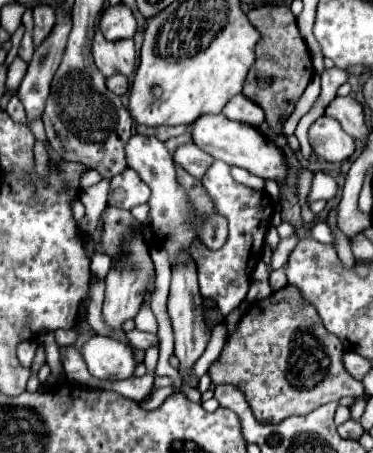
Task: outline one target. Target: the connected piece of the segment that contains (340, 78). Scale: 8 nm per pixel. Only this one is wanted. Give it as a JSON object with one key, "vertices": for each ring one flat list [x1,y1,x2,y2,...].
{"vertices":[[325,68,323,74,321,74,321,96,317,98,317,102,313,104,313,108,299,120,299,126,295,130,295,136,297,140,301,142,301,152,303,156,309,160,311,156,311,146,309,146,309,140,307,140,307,130,309,126,313,124,315,118,319,118,323,114,323,108,327,102,331,102,335,96,337,96,337,88,347,82,347,72,345,70,339,70,339,68]]}

